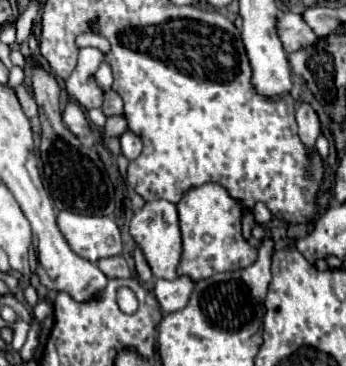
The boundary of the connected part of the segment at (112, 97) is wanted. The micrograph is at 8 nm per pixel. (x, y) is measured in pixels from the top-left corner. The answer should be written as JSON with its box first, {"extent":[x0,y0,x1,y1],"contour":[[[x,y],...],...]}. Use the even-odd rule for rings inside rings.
{"extent":[102,89,124,115],"contour":[[[113,89],[105,92],[102,109],[106,115],[124,115],[123,106],[122,98]]]}

